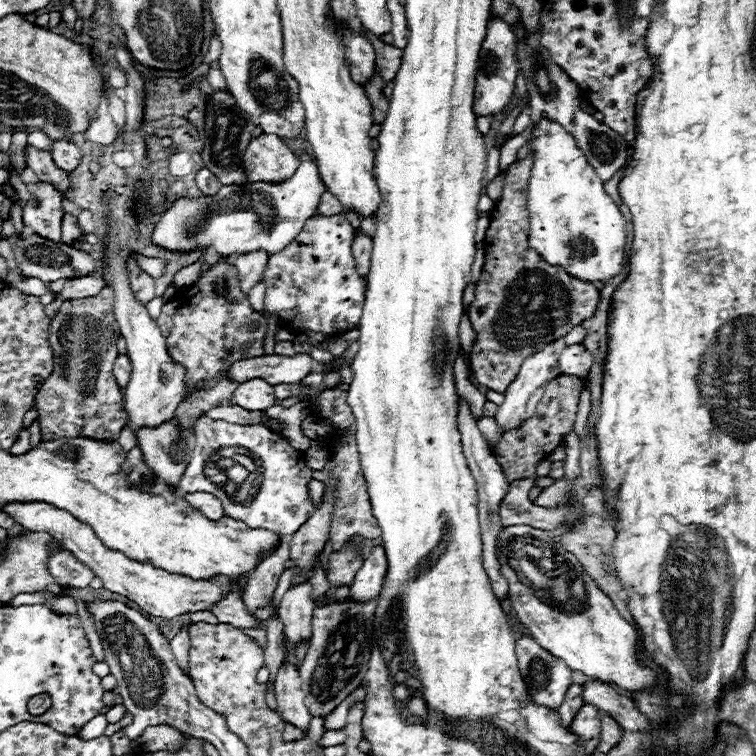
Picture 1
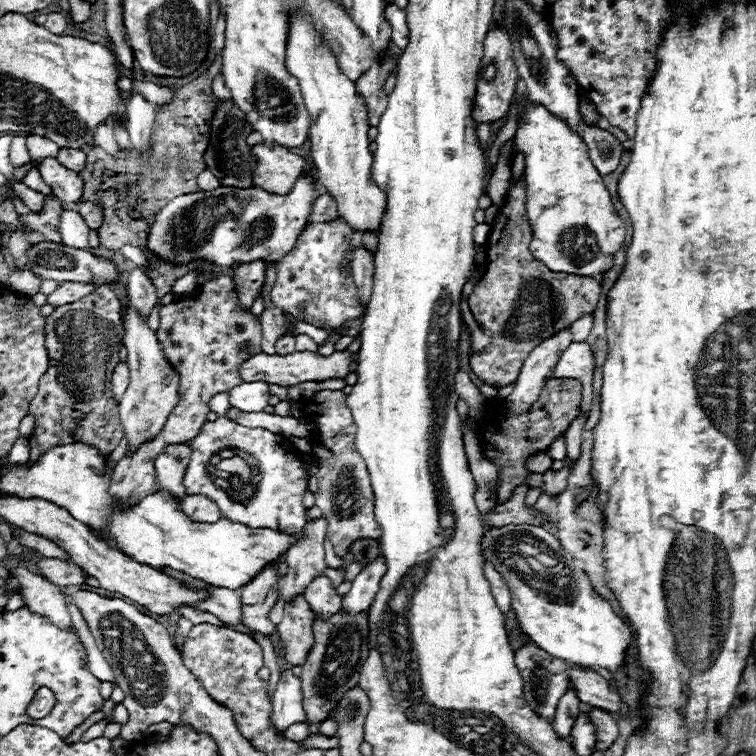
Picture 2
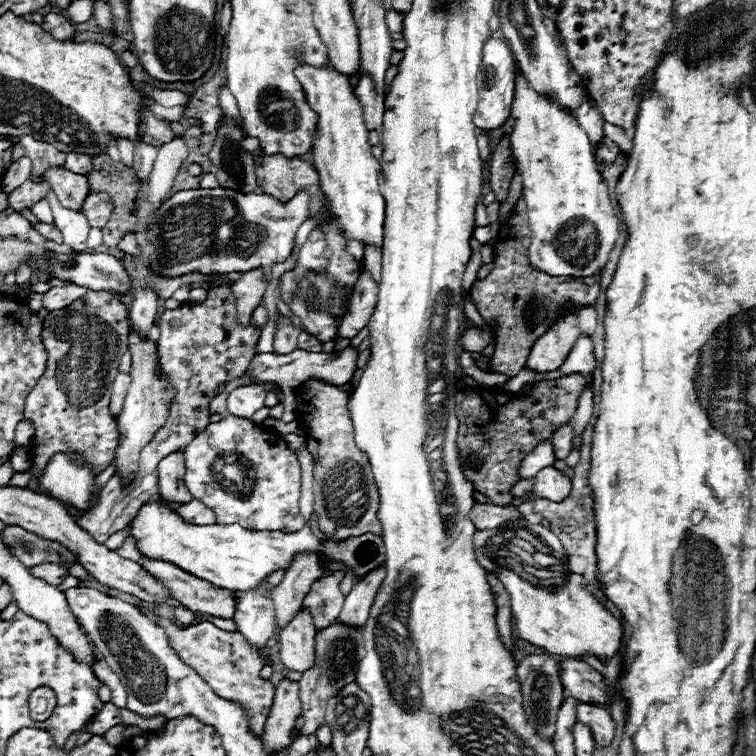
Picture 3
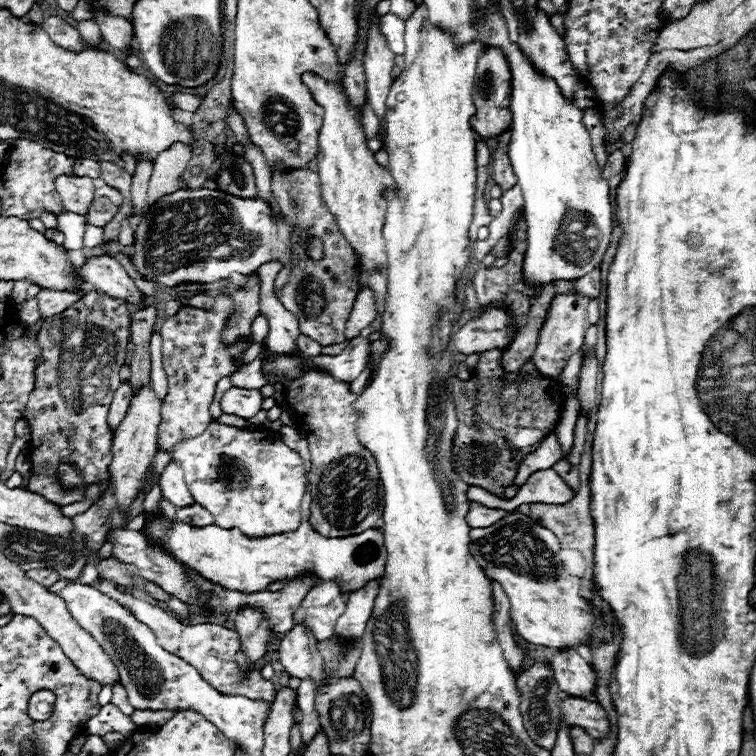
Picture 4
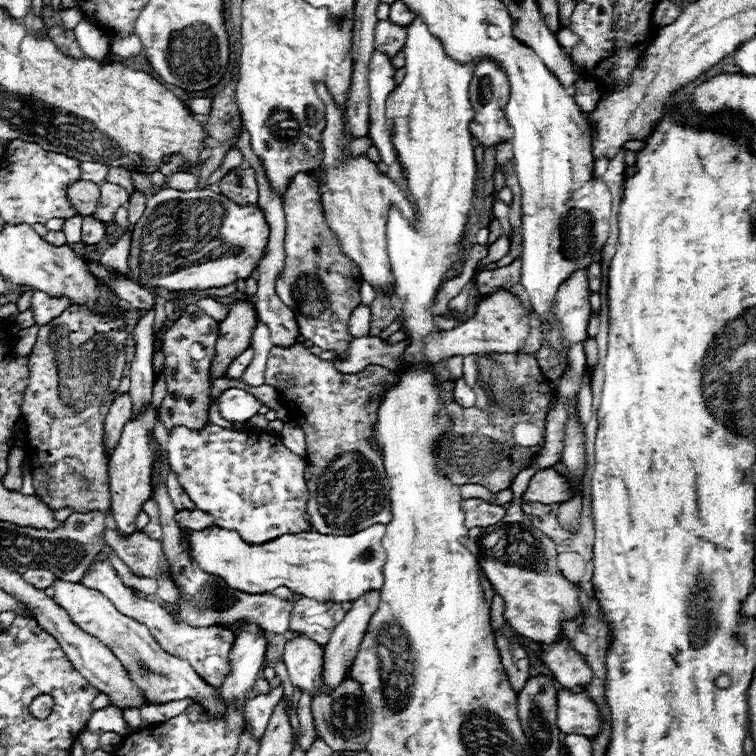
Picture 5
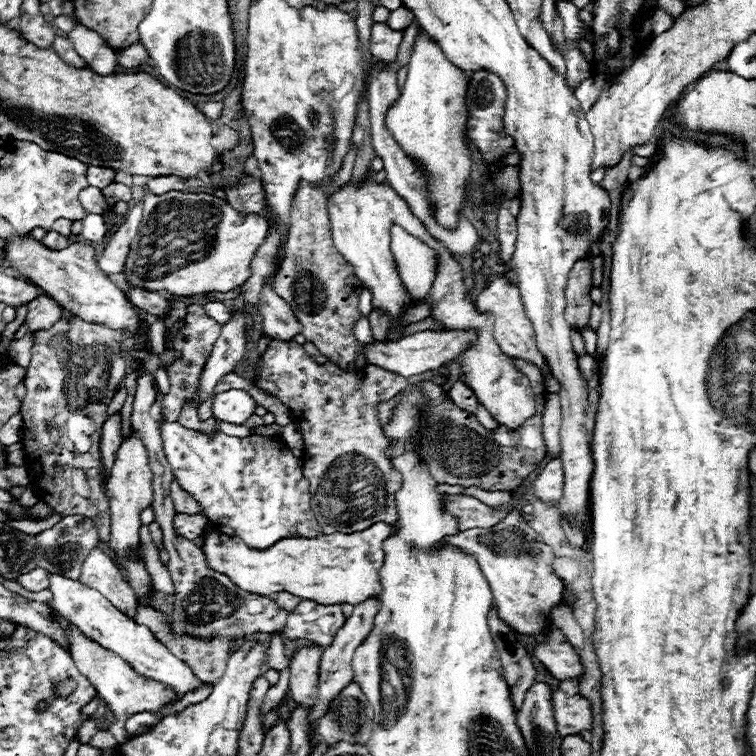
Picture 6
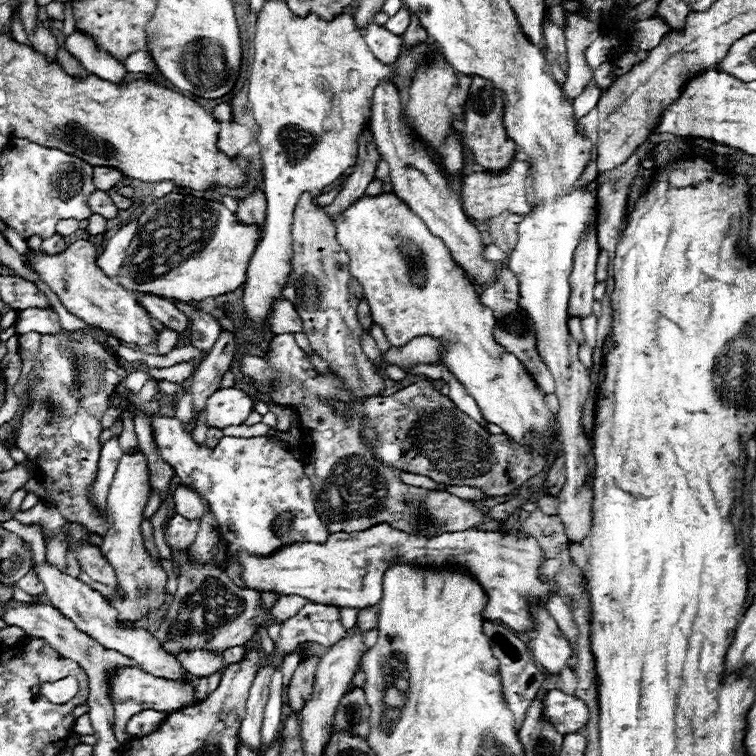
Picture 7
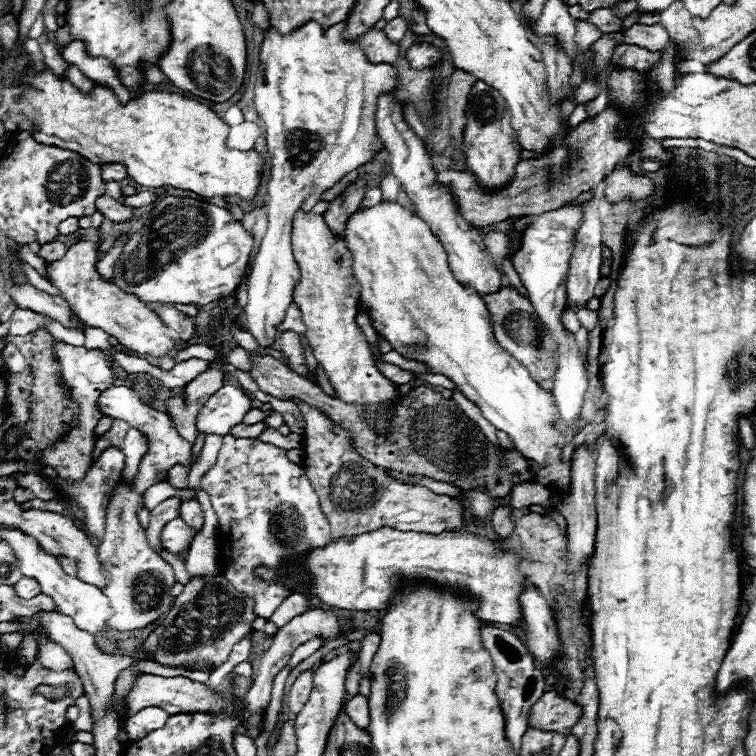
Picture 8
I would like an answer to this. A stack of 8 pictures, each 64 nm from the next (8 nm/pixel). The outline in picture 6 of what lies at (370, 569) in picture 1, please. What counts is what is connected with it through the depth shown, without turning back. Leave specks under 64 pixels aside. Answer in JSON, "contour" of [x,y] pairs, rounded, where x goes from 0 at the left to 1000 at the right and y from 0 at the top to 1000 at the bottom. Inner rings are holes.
{"contour":[[[487,791],[479,799],[471,799],[466,815],[460,815],[458,823],[455,823],[455,828],[442,839],[439,852],[429,857],[426,876],[423,876],[423,899],[421,899],[421,931],[418,931],[418,939],[410,939],[410,944],[407,944],[413,963],[415,963],[418,952],[426,947],[426,942],[434,937],[434,929],[442,921],[447,921],[450,913],[460,902],[466,902],[466,870],[468,870],[468,862],[479,852],[479,847],[487,841],[487,836],[492,833],[492,825],[495,825],[495,815],[500,810],[500,802],[503,802],[500,791]]]}

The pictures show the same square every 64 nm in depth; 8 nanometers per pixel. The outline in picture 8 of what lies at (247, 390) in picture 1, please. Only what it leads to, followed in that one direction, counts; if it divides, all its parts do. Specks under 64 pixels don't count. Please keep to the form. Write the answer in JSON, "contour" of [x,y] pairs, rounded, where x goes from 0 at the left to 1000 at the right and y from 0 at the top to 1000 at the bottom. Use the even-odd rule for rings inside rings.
{"contour":[[[294,511],[286,521],[275,526],[265,550],[259,556],[259,566],[272,574],[302,574],[307,563],[317,561],[325,545],[333,540],[331,526],[312,511]]]}

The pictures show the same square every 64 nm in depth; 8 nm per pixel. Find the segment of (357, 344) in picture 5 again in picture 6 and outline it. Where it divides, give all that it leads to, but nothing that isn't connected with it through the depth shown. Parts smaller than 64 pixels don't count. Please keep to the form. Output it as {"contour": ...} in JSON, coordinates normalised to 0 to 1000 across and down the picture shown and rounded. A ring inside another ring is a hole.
{"contour":[[[659,365],[646,381],[640,381],[632,389],[630,407],[638,415],[653,415],[653,421],[656,421],[656,452],[659,452],[659,458],[667,468],[688,466],[688,474],[717,484],[717,468],[709,463],[709,452],[706,452],[706,434],[704,434],[704,426],[696,418],[696,410],[688,399],[688,386],[685,386],[683,378],[672,376],[669,368]],[[563,437],[563,439],[553,439],[548,444],[524,450],[524,452],[495,450],[492,455],[481,458],[481,471],[484,471],[487,481],[503,484],[503,487],[516,489],[516,492],[529,495],[529,497],[545,497],[545,495],[556,495],[556,492],[579,487],[587,479],[595,479],[606,468],[616,466],[622,460],[622,455],[627,455],[627,439],[624,437],[619,437],[619,439],[614,439],[614,437],[598,437],[598,439]],[[690,466],[693,466],[693,471],[690,471]]]}

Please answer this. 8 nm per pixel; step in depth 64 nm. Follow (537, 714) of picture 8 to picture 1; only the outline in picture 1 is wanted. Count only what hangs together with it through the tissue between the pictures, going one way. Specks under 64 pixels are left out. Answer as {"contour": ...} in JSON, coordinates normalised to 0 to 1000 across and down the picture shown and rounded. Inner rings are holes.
{"contour":[[[796,944],[794,952],[796,952],[796,968],[794,968],[791,995],[804,997],[812,987],[820,984],[820,979],[823,979],[823,963],[820,963],[820,958],[815,958],[815,952],[810,952],[804,944]]]}

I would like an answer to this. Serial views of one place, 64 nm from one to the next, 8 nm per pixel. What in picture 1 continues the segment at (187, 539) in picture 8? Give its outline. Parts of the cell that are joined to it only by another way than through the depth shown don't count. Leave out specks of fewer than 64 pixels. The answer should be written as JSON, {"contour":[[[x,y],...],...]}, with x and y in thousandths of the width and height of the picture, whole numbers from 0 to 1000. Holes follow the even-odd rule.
{"contour":[[[257,651],[257,653],[246,653],[243,659],[254,672],[267,677],[278,688],[288,688],[288,685],[296,683],[291,661],[286,656],[280,656],[280,653],[275,653],[275,651]]]}

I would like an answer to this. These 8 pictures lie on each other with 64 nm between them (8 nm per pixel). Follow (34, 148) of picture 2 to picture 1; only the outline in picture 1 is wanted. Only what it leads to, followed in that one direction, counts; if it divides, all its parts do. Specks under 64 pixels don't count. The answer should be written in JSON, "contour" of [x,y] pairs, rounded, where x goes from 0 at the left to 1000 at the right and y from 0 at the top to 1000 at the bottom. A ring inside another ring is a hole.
{"contour":[[[53,172],[40,175],[40,177],[37,177],[37,188],[40,188],[42,193],[53,196],[53,198],[66,198],[66,183],[63,183],[58,175],[53,175]]]}

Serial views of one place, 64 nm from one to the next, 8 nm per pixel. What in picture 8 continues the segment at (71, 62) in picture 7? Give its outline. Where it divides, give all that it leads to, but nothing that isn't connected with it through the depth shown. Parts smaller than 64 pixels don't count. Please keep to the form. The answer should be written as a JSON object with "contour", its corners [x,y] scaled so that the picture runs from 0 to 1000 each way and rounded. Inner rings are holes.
{"contour":[[[90,85],[90,90],[87,90],[87,101],[95,106],[95,111],[98,114],[103,114],[108,122],[116,122],[119,116],[122,116],[122,108],[98,87],[98,85]]]}

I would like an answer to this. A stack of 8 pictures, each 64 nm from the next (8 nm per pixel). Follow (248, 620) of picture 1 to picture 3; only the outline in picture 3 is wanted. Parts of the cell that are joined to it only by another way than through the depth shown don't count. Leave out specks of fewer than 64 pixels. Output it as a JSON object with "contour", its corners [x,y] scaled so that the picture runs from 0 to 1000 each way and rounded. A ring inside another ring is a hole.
{"contour":[[[167,712],[167,717],[164,717],[153,730],[159,730],[159,735],[164,735],[164,738],[169,738],[169,741],[177,741],[177,743],[188,746],[198,759],[214,765],[214,767],[220,770],[220,775],[228,780],[230,791],[233,791],[238,799],[243,799],[249,807],[267,810],[267,812],[280,812],[280,815],[288,815],[288,817],[296,817],[296,820],[302,820],[302,817],[310,815],[315,796],[312,796],[312,791],[307,788],[307,783],[302,783],[302,780],[296,780],[296,778],[283,778],[280,772],[275,772],[272,767],[265,767],[265,765],[259,765],[259,762],[249,762],[249,757],[233,751],[230,746],[190,738],[190,735],[180,728],[175,712]]]}

